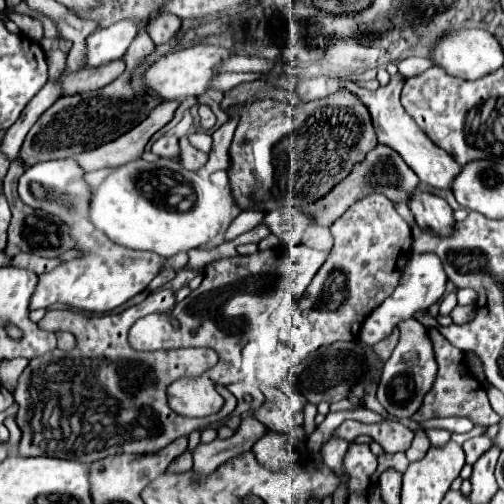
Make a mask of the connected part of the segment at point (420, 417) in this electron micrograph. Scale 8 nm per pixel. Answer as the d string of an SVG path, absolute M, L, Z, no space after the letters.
M429 329L429 337L433 343L435 361L437 361L439 371L437 371L437 379L435 379L433 389L425 397L421 409L411 419L413 421L425 421L431 417L467 417L475 425L481 425L481 427L495 425L499 415L491 409L485 387L471 375L467 363L463 361L463 351L453 347L445 337L441 337L437 329Z

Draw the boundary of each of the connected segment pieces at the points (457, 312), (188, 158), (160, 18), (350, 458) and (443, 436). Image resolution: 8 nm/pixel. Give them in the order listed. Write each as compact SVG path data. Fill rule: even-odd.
M457 305L453 311L451 311L451 319L453 323L467 323L475 317L475 305L467 305L467 307L461 307Z
M181 137L179 139L179 145L181 145L181 165L185 169L191 169L191 171L197 171L199 167L203 167L207 163L207 155L197 151L187 137Z
M159 11L159 15L151 15L147 21L147 33L153 39L155 45L165 45L173 39L173 35L179 31L181 19L169 11Z
M351 443L349 451L343 459L343 473L347 483L347 495L351 493L367 493L371 475L377 469L377 457L369 451L369 445Z
M429 429L425 433L431 439L431 445L445 445L451 439L451 433L443 431L443 429Z

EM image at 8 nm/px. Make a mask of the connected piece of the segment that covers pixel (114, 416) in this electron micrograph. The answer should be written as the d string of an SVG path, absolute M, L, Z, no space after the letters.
M159 289L147 295L147 299L139 305L133 305L121 313L111 315L83 315L69 309L61 311L47 311L45 317L37 323L43 331L69 331L75 335L75 347L71 351L49 351L43 357L35 357L29 361L29 365L19 375L17 387L13 391L15 403L19 405L19 411L15 415L15 421L21 429L21 441L19 441L19 455L23 457L35 457L35 455L47 455L47 457L59 457L59 459L71 459L79 463L93 463L97 459L103 459L107 455L117 453L157 453L163 447L167 447L177 437L189 435L193 429L205 429L205 425L215 425L221 419L225 419L235 409L235 397L227 397L225 405L219 413L191 419L177 415L167 405L167 387L177 381L179 377L197 377L209 367L217 363L217 353L211 349L173 349L173 351L157 351L157 353L139 353L133 351L127 343L129 327L149 313L169 313L175 305L175 295L171 289Z

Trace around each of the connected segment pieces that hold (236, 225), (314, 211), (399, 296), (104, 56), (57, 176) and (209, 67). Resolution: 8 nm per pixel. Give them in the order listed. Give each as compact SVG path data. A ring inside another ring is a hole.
M243 211L243 213L231 223L231 227L229 227L229 231L227 231L227 241L231 241L231 239L235 239L237 235L247 233L247 231L251 231L253 227L257 227L257 225L265 219L265 215L267 215L267 213L263 213L263 211Z
M377 145L377 147L373 147L367 153L367 157L363 161L359 161L359 163L353 165L351 175L347 175L341 183L337 183L327 195L323 195L315 203L303 207L303 211L309 213L309 215L313 215L313 223L315 225L331 227L333 221L345 213L345 209L349 209L355 201L367 197L369 193L383 193L391 201L407 201L409 195L415 193L417 183L419 183L417 175L413 175L411 167L401 159L401 155L397 151L393 151L387 145Z
M433 253L411 255L405 263L403 277L399 279L399 285L395 287L395 291L387 297L387 301L381 307L377 307L377 311L373 311L373 315L369 315L369 319L365 319L363 329L361 329L361 341L367 345L375 345L377 341L385 339L397 327L399 321L411 319L415 311L429 309L445 293L445 283L447 283L447 275L445 275L441 259L437 259L437 255L433 255Z
M119 21L107 29L99 29L85 39L85 67L99 67L109 61L121 59L145 21Z
M75 159L45 161L25 169L25 173L19 177L17 193L25 205L43 209L47 213L57 213L59 219L69 225L69 235L75 241L73 249L81 251L81 255L75 261L61 263L53 271L39 275L37 289L29 301L29 309L41 309L41 307L47 309L49 305L63 303L67 307L87 313L105 313L123 305L137 293L145 291L161 269L165 267L183 269L187 265L187 253L173 257L159 257L149 251L129 251L127 247L111 243L107 235L103 235L103 231L95 229L93 223L87 219L91 187L85 183L83 169ZM53 195L57 195L61 203L53 203Z
M195 45L189 49L181 49L181 51L173 51L169 55L163 55L161 59L157 59L151 67L145 69L143 73L143 85L147 89L151 89L161 101L167 99L185 99L189 95L205 95L209 91L209 81L211 77L215 77L213 67L223 61L225 57L229 57L231 53L225 51L223 47L213 47L213 45Z

